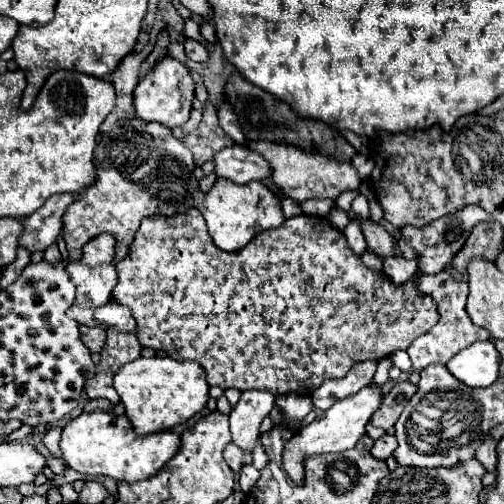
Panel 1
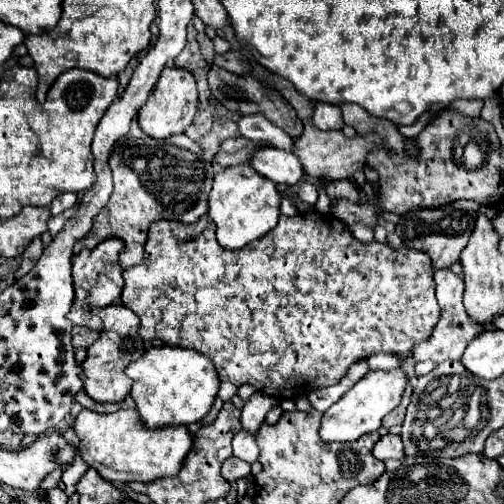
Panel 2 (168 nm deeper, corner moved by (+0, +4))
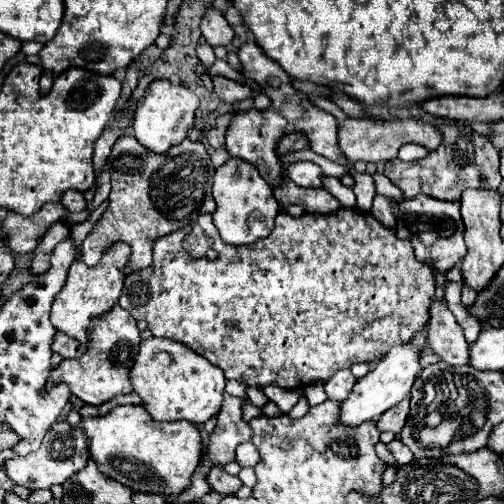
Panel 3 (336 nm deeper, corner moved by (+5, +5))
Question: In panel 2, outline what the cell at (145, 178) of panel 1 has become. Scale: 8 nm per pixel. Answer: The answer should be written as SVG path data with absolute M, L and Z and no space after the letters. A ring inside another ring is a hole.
M127 135L121 139L111 155L109 167L115 177L115 189L105 211L97 215L93 231L81 243L77 243L75 253L81 249L93 249L109 237L119 237L125 241L123 269L143 263L145 241L149 225L159 219L169 219L177 223L195 223L201 215L209 211L207 199L213 185L213 163L203 159L203 149L199 143L191 141L187 135L173 135L173 139L157 141L147 135Z

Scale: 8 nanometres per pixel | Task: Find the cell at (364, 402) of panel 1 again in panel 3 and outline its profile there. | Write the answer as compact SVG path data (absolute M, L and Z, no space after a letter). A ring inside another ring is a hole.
M412 344L406 346L394 346L392 350L388 350L388 354L384 358L380 358L374 364L374 370L368 372L366 376L362 376L350 396L340 404L340 412L338 412L338 420L342 426L360 426L362 422L376 422L388 408L396 406L402 398L406 398L410 394L410 388L416 380L416 376L420 374L420 350L414 348Z

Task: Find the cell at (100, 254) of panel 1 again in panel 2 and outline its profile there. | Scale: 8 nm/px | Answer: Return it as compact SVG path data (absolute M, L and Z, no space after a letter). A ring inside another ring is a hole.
M117 237L105 239L101 241L95 249L87 249L79 255L73 257L73 289L75 289L75 299L73 299L73 307L67 313L67 319L73 325L89 325L87 319L91 317L91 309L93 307L107 307L113 301L117 301L121 297L121 289L123 289L123 269L119 265L119 253L123 251L123 243Z

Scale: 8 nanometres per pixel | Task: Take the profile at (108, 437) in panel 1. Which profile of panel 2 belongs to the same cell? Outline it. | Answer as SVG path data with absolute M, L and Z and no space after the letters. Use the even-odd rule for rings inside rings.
M83 409L77 415L73 429L81 439L79 453L83 461L97 469L107 481L149 483L161 477L175 477L181 471L187 453L193 449L193 435L185 425L149 429L135 409L121 409L109 415Z

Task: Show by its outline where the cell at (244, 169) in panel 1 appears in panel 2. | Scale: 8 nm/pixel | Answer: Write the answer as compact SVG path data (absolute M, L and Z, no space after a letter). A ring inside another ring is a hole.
M261 149L253 155L251 163L255 171L259 171L263 177L271 179L273 183L285 183L285 185L297 185L305 177L305 169L297 155L281 149Z

